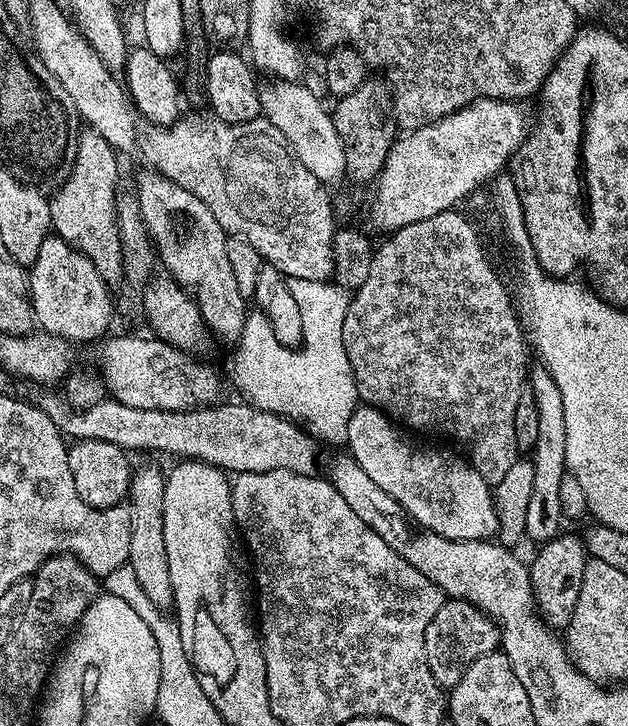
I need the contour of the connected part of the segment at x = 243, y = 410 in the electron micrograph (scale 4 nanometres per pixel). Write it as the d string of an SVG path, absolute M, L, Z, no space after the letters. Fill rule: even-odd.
M59 391L41 392L44 393L40 397L35 397L36 407L46 414L46 418L50 418L50 422L54 422L54 426L58 426L61 436L73 441L97 440L110 442L125 450L149 448L152 452L169 452L172 456L178 455L178 458L201 460L232 474L265 473L266 470L276 469L290 469L291 472L302 474L311 471L310 444L313 437L295 421L247 402L237 400L213 408L163 412L138 410L106 398L98 402L98 406L78 410L71 408Z

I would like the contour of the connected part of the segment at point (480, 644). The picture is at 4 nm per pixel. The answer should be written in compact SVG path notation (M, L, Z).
M445 599L444 605L430 618L430 626L426 626L426 666L430 666L430 674L434 674L434 682L440 684L441 689L451 690L462 678L462 674L478 658L497 651L501 647L502 637L495 622L482 611L475 608L466 600Z

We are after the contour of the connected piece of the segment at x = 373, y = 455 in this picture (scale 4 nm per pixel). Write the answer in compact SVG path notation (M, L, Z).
M357 406L350 418L347 451L356 459L358 466L362 466L366 474L370 474L371 480L376 485L382 486L382 490L386 490L386 494L390 494L390 498L394 498L394 502L400 504L405 517L423 531L433 532L451 540L486 540L495 537L498 532L498 521L494 492L484 481L482 474L478 474L478 470L474 470L459 451L456 453L447 452L444 448L423 448L422 445L407 440L403 434L405 435L377 408Z

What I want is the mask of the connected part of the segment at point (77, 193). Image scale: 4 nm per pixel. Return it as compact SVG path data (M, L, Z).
M84 130L79 133L79 137L80 141L76 147L74 166L70 170L66 182L51 193L48 202L50 218L52 219L52 232L70 246L74 246L74 250L86 254L86 258L90 258L90 262L94 262L94 266L98 270L100 277L104 279L105 284L115 286L119 280L123 281L126 276L124 270L124 247L120 241L120 231L116 221L116 197L118 195L116 183L120 180L120 164L116 161L118 153L115 148L112 148L106 142L106 138L102 138L102 134Z

